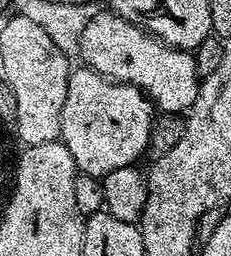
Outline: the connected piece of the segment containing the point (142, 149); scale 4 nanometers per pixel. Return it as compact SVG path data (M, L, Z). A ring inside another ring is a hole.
M88 68L80 69L69 75L59 141L71 152L80 173L102 179L115 168L134 165L136 158L146 153L155 107L137 86L114 82Z

